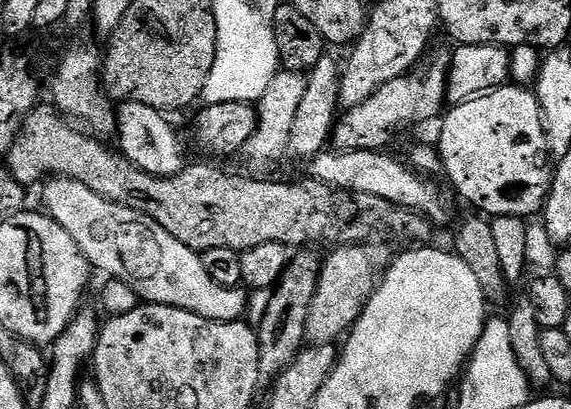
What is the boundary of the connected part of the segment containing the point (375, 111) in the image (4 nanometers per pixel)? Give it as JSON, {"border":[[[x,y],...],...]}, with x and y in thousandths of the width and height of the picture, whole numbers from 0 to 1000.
{"border":[[[776,134],[762,142],[753,159],[743,159],[725,166],[706,188],[673,203],[667,218],[629,259],[604,267],[583,311],[581,362],[599,374],[630,364],[667,369],[708,306],[716,306],[722,296],[764,298],[783,257],[779,215],[786,200],[786,139]]]}

